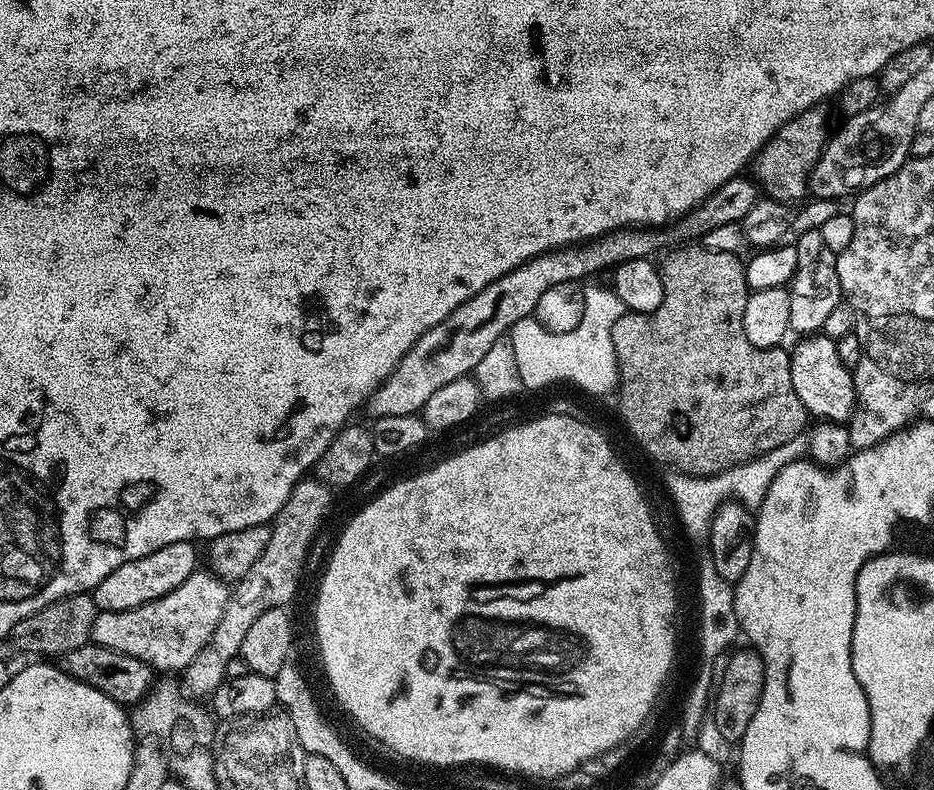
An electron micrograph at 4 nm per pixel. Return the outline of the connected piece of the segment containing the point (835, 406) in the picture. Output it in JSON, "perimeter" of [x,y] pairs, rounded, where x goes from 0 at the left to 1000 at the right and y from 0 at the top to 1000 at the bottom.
{"perimeter":[[[870,423],[855,433],[858,435],[846,446],[846,478],[848,495],[854,499],[854,504],[859,504],[859,514],[866,528],[878,534],[911,532],[912,522],[916,519],[916,486],[912,481],[910,467],[901,463],[901,453],[897,453],[895,432],[881,423]]]}

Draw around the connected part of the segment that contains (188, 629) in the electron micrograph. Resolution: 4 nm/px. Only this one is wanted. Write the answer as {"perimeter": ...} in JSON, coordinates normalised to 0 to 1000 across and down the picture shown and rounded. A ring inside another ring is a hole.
{"perimeter":[[[226,722],[208,723],[203,727],[203,732],[199,732],[199,737],[195,737],[195,742],[191,742],[191,747],[182,747],[182,752],[165,762],[156,762],[143,772],[104,773],[97,814],[113,818],[118,823],[126,823],[126,828],[139,828],[163,842],[164,847],[171,849],[172,846],[176,851],[192,852],[199,843],[203,843],[203,838],[208,838],[208,832],[212,829],[212,823],[216,823],[216,818],[225,813],[225,803],[229,803],[229,796],[233,794],[233,786],[238,784],[238,772],[242,772],[245,748],[245,741],[230,724]]]}

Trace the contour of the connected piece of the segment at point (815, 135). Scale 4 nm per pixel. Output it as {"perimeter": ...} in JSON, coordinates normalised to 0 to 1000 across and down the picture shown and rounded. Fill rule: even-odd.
{"perimeter":[[[875,134],[865,137],[859,146],[852,147],[837,165],[831,167],[829,175],[809,199],[808,227],[825,252],[836,256],[857,252],[860,254],[866,247],[865,223],[869,219],[869,211],[874,209],[878,191],[882,189],[889,172],[889,161],[887,162],[885,154],[882,153],[882,139],[881,135]]]}

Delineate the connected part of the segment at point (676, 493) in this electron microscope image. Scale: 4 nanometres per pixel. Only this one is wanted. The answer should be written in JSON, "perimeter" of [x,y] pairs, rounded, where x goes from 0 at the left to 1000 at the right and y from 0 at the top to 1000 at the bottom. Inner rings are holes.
{"perimeter":[[[857,548],[837,565],[821,571],[818,576],[812,576],[799,586],[783,591],[762,603],[741,603],[723,595],[716,596],[710,604],[710,619],[714,629],[719,633],[724,651],[733,673],[743,684],[757,682],[762,658],[768,646],[774,637],[787,635],[801,646],[813,644],[818,634],[820,620],[824,611],[843,589],[858,582],[864,576],[865,554],[862,548]]]}

